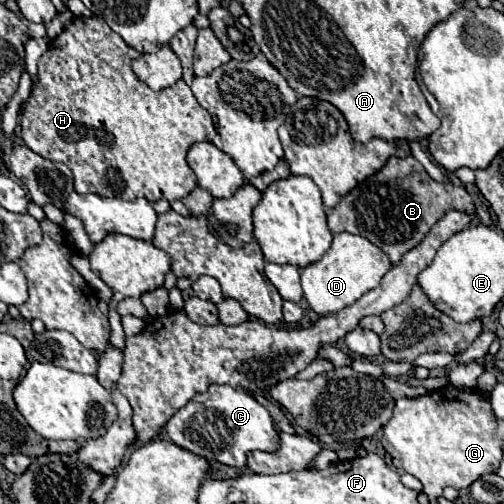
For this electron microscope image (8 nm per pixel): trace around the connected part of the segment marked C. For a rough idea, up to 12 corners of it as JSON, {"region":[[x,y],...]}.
{"region":[[211,384],[173,414],[177,446],[239,470],[275,452],[267,408]]}

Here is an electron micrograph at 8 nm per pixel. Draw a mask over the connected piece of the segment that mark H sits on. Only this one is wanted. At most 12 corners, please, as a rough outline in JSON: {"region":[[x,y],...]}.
{"region":[[99,16],[37,60],[27,148],[75,192],[185,198],[215,136],[179,80],[151,90]]}

